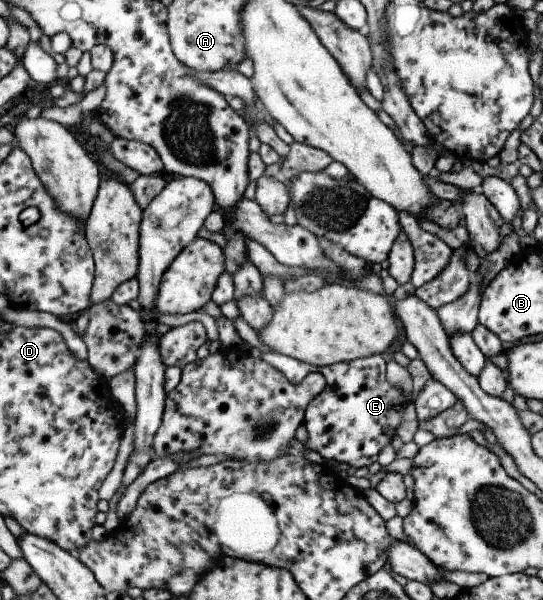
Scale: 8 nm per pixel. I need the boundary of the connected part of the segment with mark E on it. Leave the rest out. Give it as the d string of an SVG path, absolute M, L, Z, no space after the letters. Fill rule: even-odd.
M272 350L262 352L261 359L293 384L298 384L302 374L307 372L318 372L324 376L325 388L312 398L303 424L308 431L306 449L322 455L326 463L346 463L356 469L369 468L377 462L379 452L392 443L409 401L386 380L387 363L380 354L320 367Z

